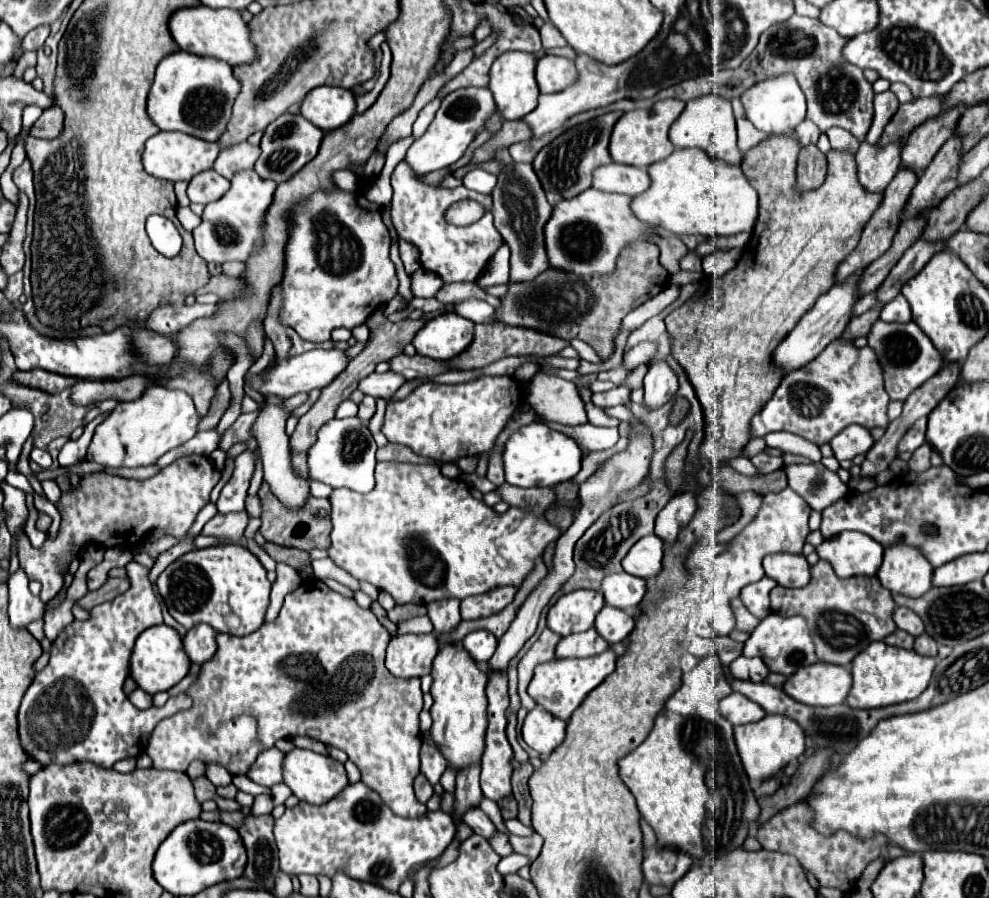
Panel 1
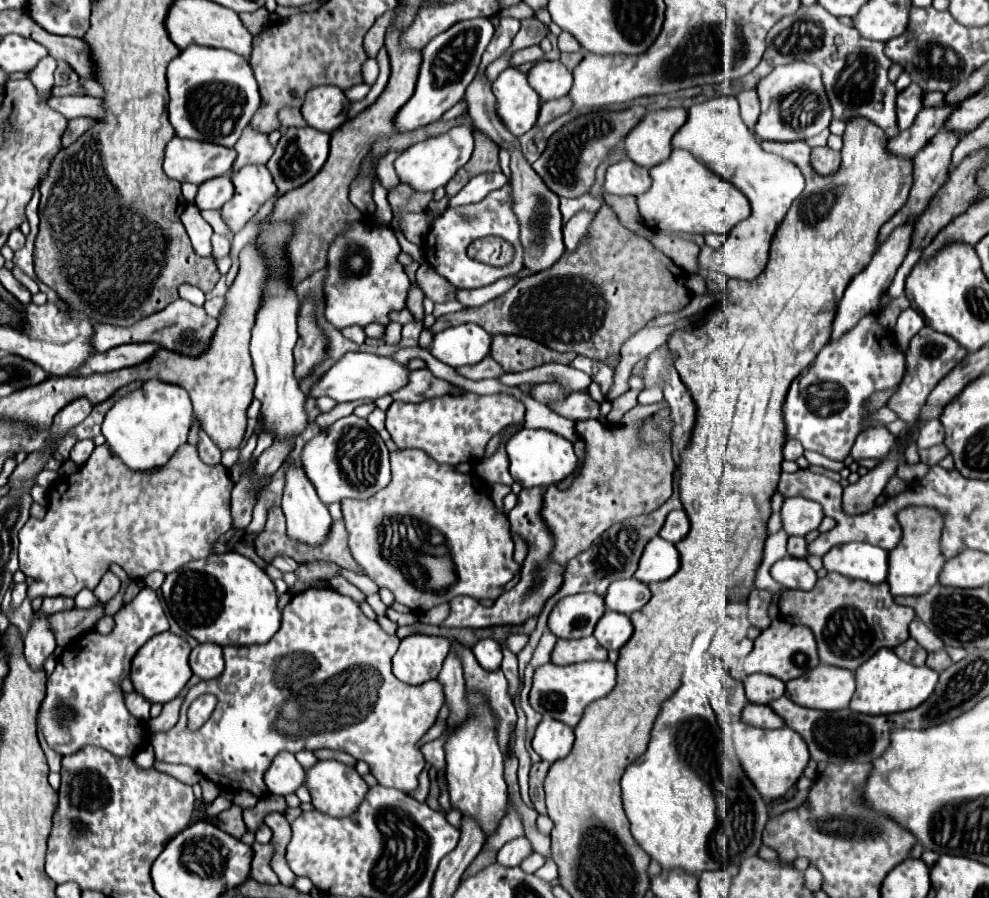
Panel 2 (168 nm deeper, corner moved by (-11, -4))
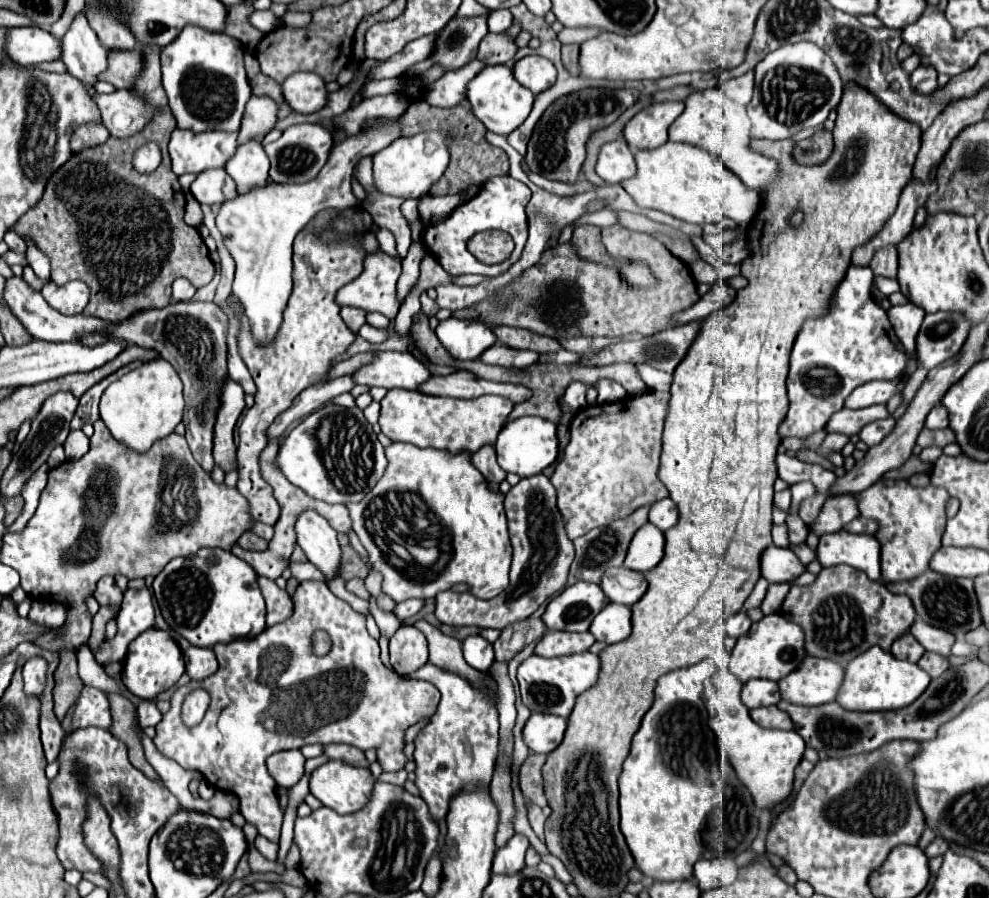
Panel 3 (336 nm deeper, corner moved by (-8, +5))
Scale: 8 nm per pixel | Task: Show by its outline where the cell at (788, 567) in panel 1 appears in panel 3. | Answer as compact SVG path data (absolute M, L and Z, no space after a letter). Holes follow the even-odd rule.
M769 545L765 555L761 555L761 577L769 583L789 583L797 579L805 567L799 563L797 555L787 547Z

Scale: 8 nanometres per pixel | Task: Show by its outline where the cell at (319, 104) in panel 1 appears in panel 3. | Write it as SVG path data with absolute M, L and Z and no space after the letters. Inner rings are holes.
M297 71L281 85L283 97L297 113L315 113L327 103L325 81L315 73Z

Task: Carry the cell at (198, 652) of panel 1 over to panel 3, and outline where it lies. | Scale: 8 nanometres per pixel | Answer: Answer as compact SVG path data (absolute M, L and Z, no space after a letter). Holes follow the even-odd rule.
M189 647L183 653L183 657L185 657L185 665L187 665L187 675L195 681L203 681L217 671L217 659L215 659L213 649Z

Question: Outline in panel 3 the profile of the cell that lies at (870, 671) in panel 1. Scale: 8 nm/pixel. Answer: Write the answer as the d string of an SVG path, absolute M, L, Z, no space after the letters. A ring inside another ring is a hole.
M871 647L845 667L845 679L837 693L837 703L849 711L895 711L913 703L913 699L925 691L929 681L929 675L915 663L899 661L881 647Z

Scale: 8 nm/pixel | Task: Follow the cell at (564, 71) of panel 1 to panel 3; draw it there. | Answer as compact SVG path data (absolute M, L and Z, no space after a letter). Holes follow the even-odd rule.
M529 55L513 65L513 77L535 95L549 89L557 79L555 65L539 55Z

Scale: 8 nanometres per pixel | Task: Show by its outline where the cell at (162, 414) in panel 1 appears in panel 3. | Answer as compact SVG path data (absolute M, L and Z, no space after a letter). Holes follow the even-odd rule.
M151 359L111 383L101 397L101 419L111 435L135 451L147 451L157 439L167 437L181 423L183 385L177 371L165 359Z

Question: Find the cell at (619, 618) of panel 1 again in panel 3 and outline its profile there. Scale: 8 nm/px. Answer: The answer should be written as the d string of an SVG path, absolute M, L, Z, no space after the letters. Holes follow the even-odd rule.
M609 603L593 619L591 629L593 637L605 645L619 643L631 635L631 607Z

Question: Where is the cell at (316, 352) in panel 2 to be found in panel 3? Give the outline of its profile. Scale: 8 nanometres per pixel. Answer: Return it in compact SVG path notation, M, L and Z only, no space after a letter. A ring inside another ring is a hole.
M337 209L319 211L319 215L315 215L297 235L293 243L293 291L283 311L283 323L273 341L257 343L251 335L249 319L241 303L237 301L235 305L231 305L231 309L239 309L241 323L237 333L237 349L257 385L255 405L247 411L239 427L241 441L237 447L237 491L249 501L253 519L267 525L275 525L279 519L279 503L273 497L273 489L263 481L259 473L259 453L267 445L267 429L303 389L327 377L331 361L343 355L357 337L339 317L341 307L337 305L335 295L343 285L351 283L353 279L357 279L357 275L361 275L367 251L361 247L361 233L339 235L331 243L321 241L321 233L329 229L331 221L337 215Z

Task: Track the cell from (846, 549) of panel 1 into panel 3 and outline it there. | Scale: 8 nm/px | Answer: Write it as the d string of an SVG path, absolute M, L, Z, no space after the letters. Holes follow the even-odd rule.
M849 531L823 535L817 547L817 559L823 567L845 563L865 571L871 581L881 579L879 543L873 535L855 535ZM819 551L821 551L821 559L819 559Z

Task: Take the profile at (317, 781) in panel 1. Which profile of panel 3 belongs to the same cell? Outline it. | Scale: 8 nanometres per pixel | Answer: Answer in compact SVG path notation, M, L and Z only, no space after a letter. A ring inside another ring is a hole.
M327 761L311 773L309 791L325 807L345 815L363 809L373 793L375 777L369 769L341 761Z

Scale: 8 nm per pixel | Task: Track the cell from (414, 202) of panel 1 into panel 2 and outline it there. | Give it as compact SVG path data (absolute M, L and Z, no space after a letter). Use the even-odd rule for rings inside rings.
M506 184L500 190L490 192L484 200L476 202L476 204L466 204L466 206L448 206L444 214L440 214L438 218L432 220L430 230L426 234L426 244L424 244L424 256L428 260L428 264L442 276L446 278L450 284L454 284L456 288L480 288L486 284L492 284L494 280L502 278L502 276L510 276L520 272L522 266L522 246L518 240L518 220L514 216L514 212L510 210L510 186ZM482 236L500 236L506 242L510 242L514 246L514 260L506 266L490 266L490 264L482 264L478 260L468 258L466 250L468 246Z

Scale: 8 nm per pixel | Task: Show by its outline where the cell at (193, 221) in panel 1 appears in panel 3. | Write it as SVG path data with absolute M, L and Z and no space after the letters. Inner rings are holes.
M190 192L185 194L186 198L186 206L185 206L185 215L184 221L187 225L197 225L201 219L203 219L203 213L201 213L201 207L199 207L199 203L195 201L195 198Z

